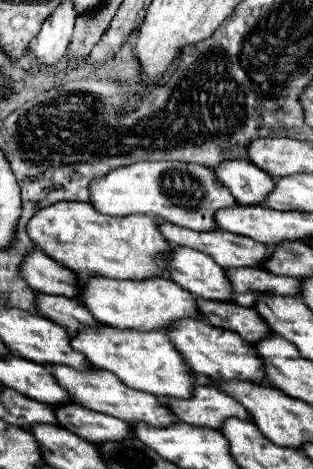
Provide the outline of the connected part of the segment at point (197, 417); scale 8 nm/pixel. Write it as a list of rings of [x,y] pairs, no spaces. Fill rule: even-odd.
[[[196,385],[190,399],[166,399],[166,403],[170,403],[170,411],[178,415],[178,421],[200,427],[220,429],[226,417],[250,419],[246,409],[238,401],[234,401],[214,385]]]

